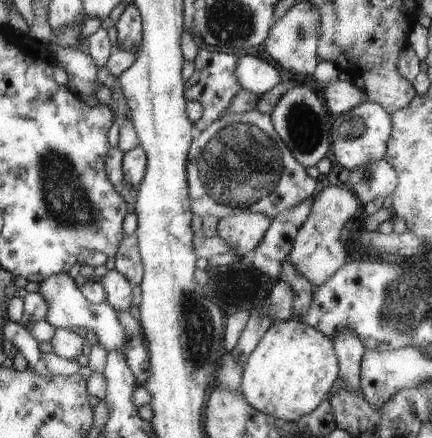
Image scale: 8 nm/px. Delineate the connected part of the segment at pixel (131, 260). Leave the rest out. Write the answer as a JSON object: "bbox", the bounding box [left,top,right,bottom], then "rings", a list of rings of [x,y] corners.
{"bbox":[113,232,143,286],"rings":[[[135,232],[121,240],[118,252],[113,258],[115,269],[127,278],[131,286],[139,284],[143,275],[143,264],[140,260]]]}

